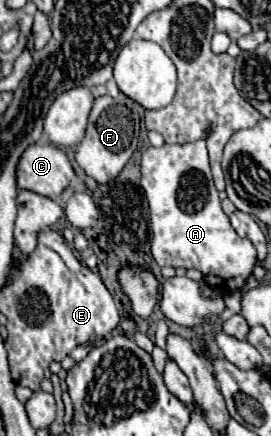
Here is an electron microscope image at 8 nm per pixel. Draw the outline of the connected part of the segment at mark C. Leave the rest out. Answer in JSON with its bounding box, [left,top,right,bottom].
[17,145,73,201]

